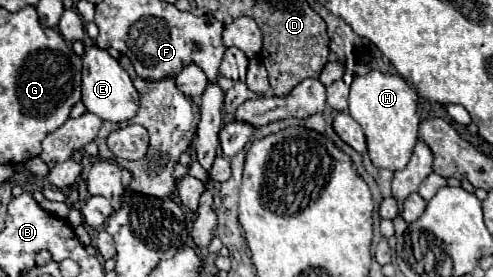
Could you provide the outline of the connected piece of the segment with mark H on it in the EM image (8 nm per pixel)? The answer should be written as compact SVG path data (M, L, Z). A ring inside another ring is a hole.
M372 70L364 76L354 78L350 86L348 104L350 116L360 124L360 128L366 134L372 164L376 168L386 168L390 172L404 170L418 142L418 124L420 124L420 116L416 116L418 94L400 76Z

